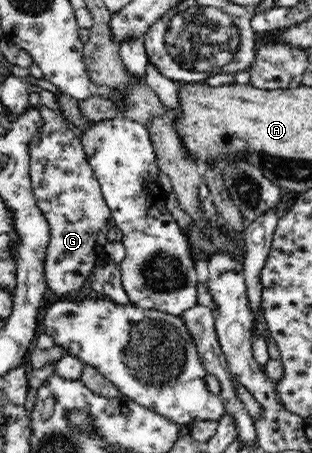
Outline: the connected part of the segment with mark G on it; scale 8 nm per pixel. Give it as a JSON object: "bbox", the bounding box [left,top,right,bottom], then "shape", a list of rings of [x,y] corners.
{"bbox":[28,105,112,296],"shape":[[[42,105],[38,108],[44,125],[28,140],[28,168],[36,204],[50,226],[44,266],[46,285],[52,293],[61,296],[78,292],[88,282],[92,267],[108,243],[106,234],[112,225],[111,211],[86,159],[81,139],[64,125],[62,116],[54,110]]]}

